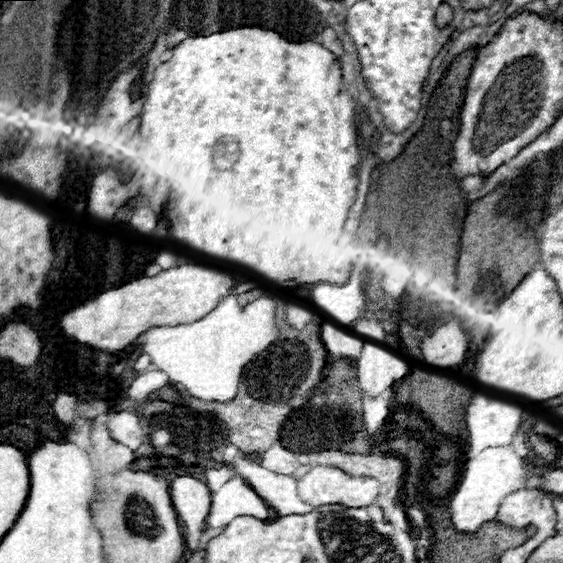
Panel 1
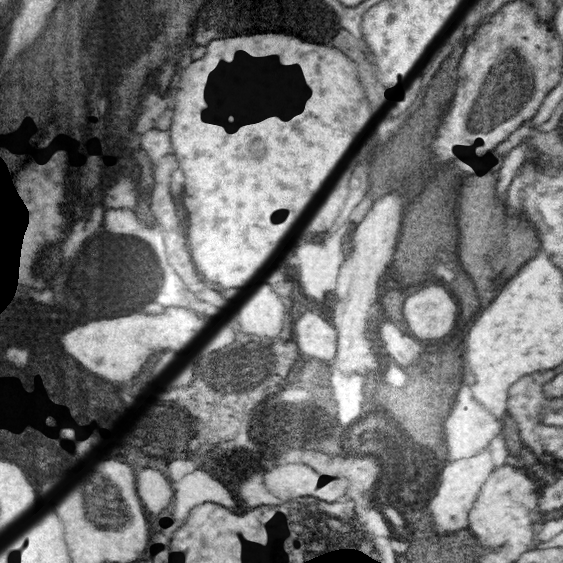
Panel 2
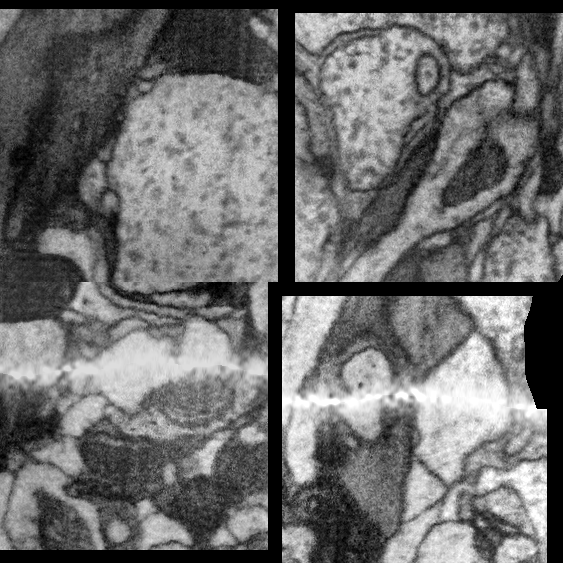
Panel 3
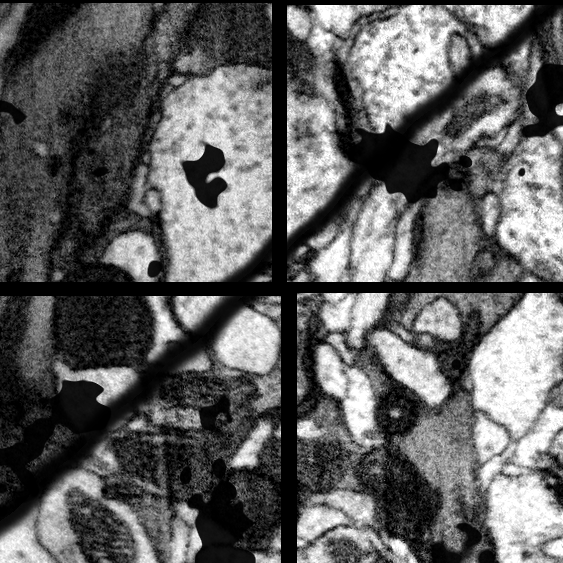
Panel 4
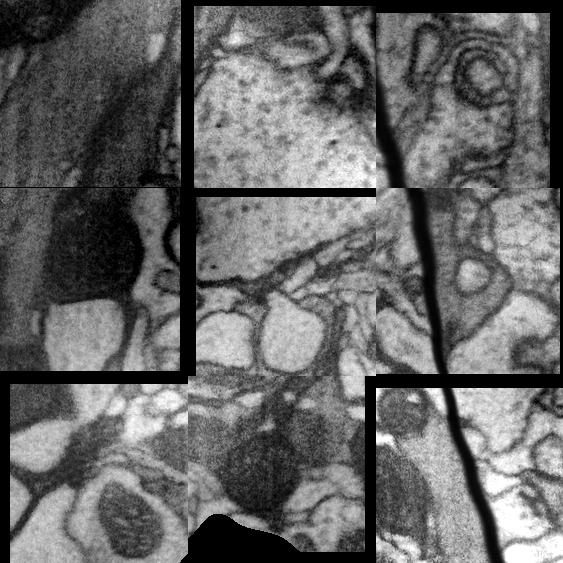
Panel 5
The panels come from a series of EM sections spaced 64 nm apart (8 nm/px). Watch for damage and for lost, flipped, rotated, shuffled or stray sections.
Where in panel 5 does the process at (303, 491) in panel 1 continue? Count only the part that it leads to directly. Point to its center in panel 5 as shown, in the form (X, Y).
(308, 494)

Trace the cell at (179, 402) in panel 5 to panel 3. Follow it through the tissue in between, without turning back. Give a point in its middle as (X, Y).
(80, 419)

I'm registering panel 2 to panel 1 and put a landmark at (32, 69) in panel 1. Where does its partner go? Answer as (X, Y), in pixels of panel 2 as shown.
(57, 60)

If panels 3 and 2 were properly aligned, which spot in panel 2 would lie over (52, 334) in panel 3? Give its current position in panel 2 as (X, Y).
(139, 332)

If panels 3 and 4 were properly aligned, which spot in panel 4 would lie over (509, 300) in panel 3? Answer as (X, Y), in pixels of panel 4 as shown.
(560, 228)

